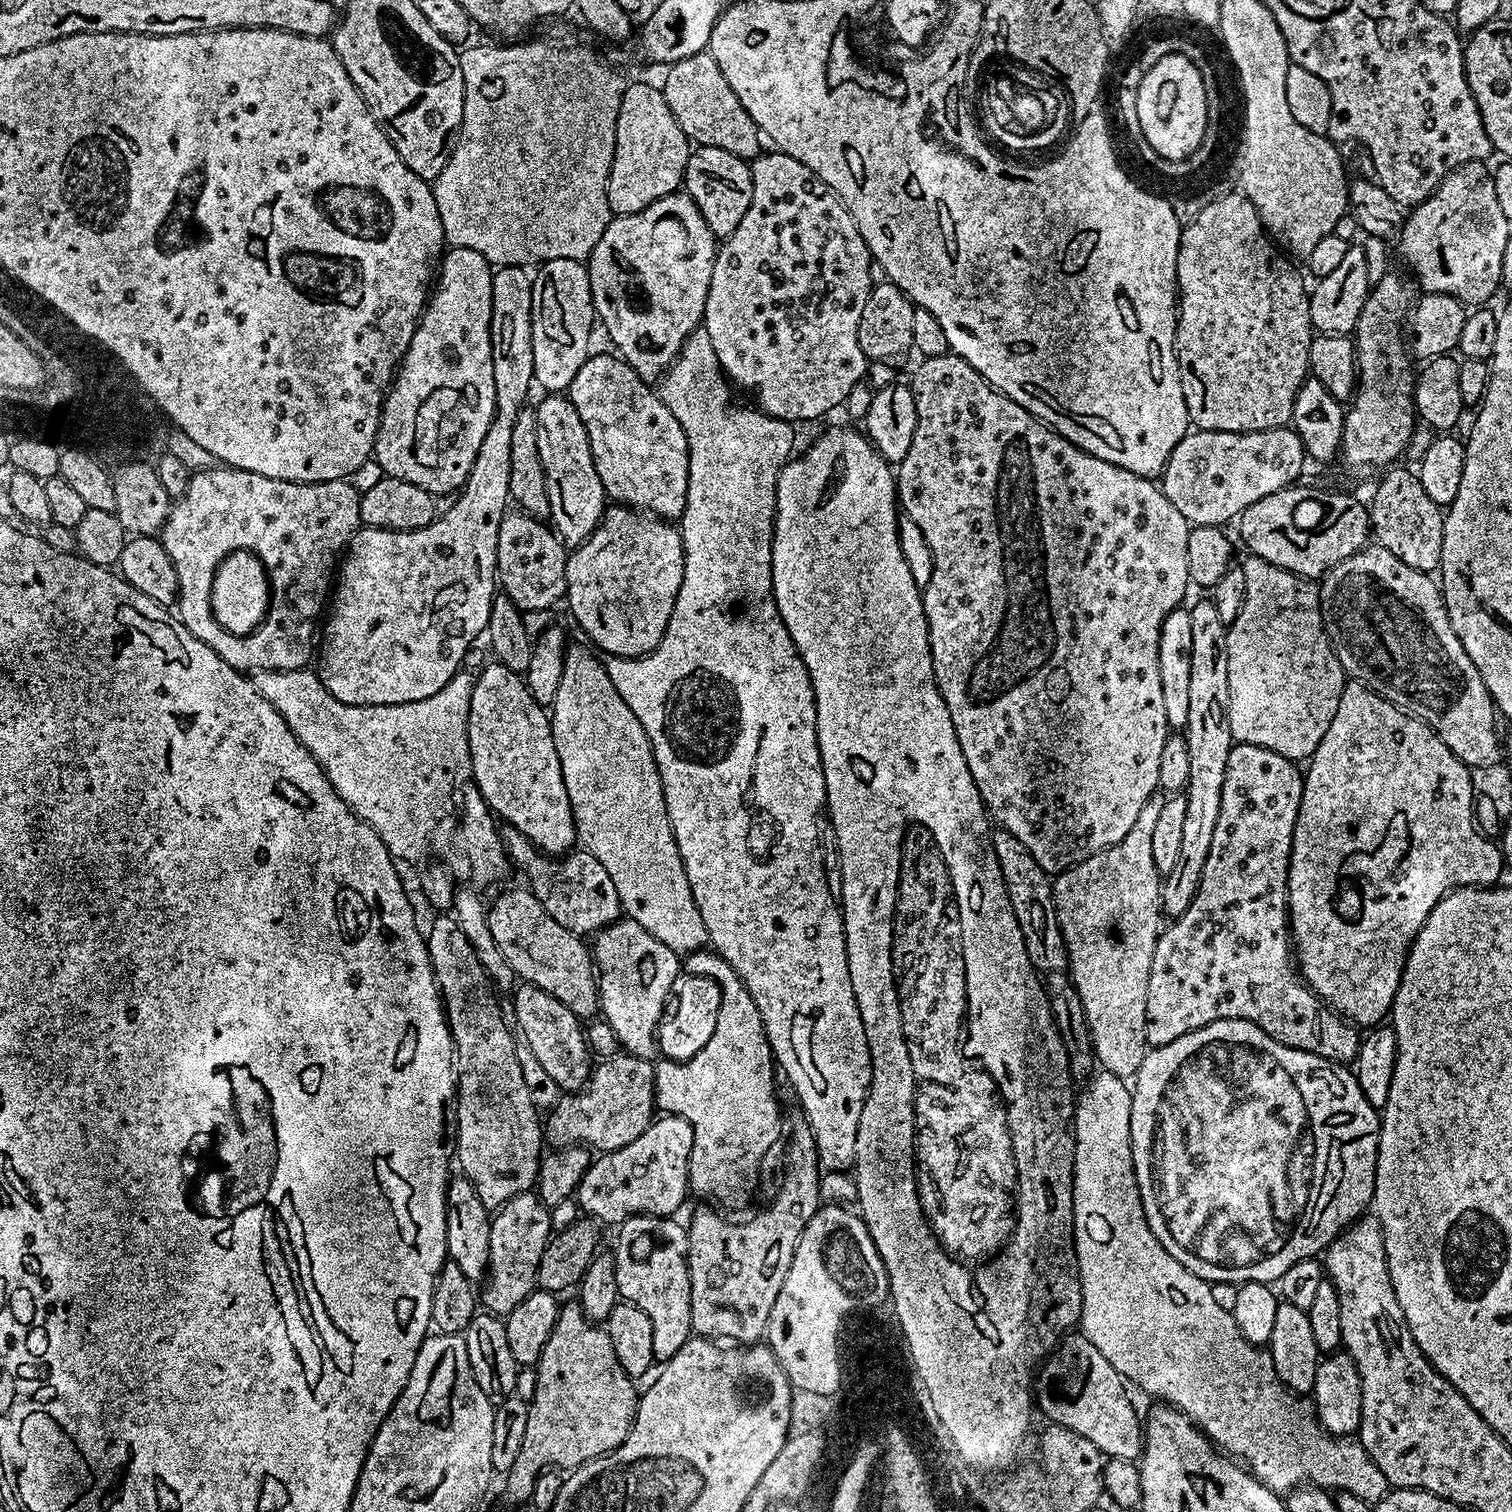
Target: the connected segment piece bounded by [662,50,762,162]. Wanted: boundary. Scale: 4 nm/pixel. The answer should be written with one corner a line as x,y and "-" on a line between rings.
705,50
690,58
682,58
665,72
668,73
664,76
662,91
666,98
666,106
670,106
670,114
674,114
674,122
678,122
682,134
688,137
693,145
701,148
718,146
718,150
730,150
730,154
749,162
761,155
762,133
742,106
742,102
738,102
734,90
730,90
730,82
726,82
722,70
718,70
718,62
714,62
711,52

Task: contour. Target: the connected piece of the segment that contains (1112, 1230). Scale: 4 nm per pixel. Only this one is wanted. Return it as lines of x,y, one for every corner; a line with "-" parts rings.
1103,1070
1088,1082
1074,1100
1072,1153
1072,1247
1076,1249
1082,1290
1079,1331
1098,1346
1102,1358
1125,1381
1136,1383
1157,1401
1167,1401
1180,1409
1217,1448
1242,1462
1271,1492
1287,1494
1301,1481
1300,1415
1304,1408
1292,1401
1295,1399
1276,1377
1272,1355
1250,1343
1238,1330
1231,1311
1216,1301
1213,1285
1186,1270
1154,1238
1144,1217
1132,1161
1131,1087
1121,1077

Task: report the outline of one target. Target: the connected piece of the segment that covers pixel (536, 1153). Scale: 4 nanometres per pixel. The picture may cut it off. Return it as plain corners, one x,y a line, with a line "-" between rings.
440,914
436,921
432,924
432,929
429,932
426,932
426,943
428,945
428,957
430,958
430,962
432,963
432,972
436,975
436,987
440,989
440,998
444,1002
444,1014
448,1018
448,1029
452,1031
452,1040
456,1043
456,1058
458,1061
458,1079
456,1081
456,1094
455,1094
455,1102
456,1102
456,1123
454,1125
454,1156
458,1161
460,1160
460,1168
459,1171
463,1174
464,1177
469,1180
469,1182
474,1186
474,1190
478,1190
478,1198
482,1198
482,1206
486,1206
490,1210
499,1210
504,1207
506,1202
510,1202
514,1199
518,1194
522,1194
523,1192
529,1191
535,1185
537,1176
540,1175
540,1162
542,1159
542,1151
540,1152
540,1144
542,1145
542,1120
541,1117
536,1117
536,1104
532,1101
532,1092
528,1089
528,1080
524,1077
524,1068
520,1065
520,1056
516,1053
516,1040
517,1037
514,1035
512,1037
512,1032
508,1029
508,1024
504,1021
504,1016
500,1013
500,1008
496,1005
496,996
497,993
494,991
494,985
492,980
486,974
486,970
482,966
482,962
478,962
478,954
474,954
474,946
470,946
470,938
466,938
466,934
462,934
462,930
458,926
458,922
451,915
448,914

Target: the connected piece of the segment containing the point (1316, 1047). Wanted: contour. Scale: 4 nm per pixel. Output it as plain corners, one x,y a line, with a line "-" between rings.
1233,743
1230,758
1226,758
1225,782
1222,785
1221,810
1218,813
1218,824
1211,839
1210,852
1202,868
1201,881
1189,908
1181,916
1173,919
1163,929
1154,950
1154,962
1150,962
1150,986
1146,986
1146,1038
1153,1048
1166,1042
1174,1042
1174,1038
1182,1038
1182,1034
1198,1030
1215,1020
1249,1020
1257,1024
1270,1038
1282,1042
1282,1046
1290,1046
1298,1050
1306,1050
1310,1054
1318,1054
1337,1064
1347,1065
1355,1061
1362,1039
1359,1032
1339,1012
1332,1011
1311,988
1304,982
1294,959
1294,945
1288,927
1288,867
1290,866
1290,850
1294,838
1294,822
1298,818
1298,806
1302,802
1304,789
1304,772
1297,761
1287,760
1282,754
1274,754
1274,750
1266,750
1253,744

